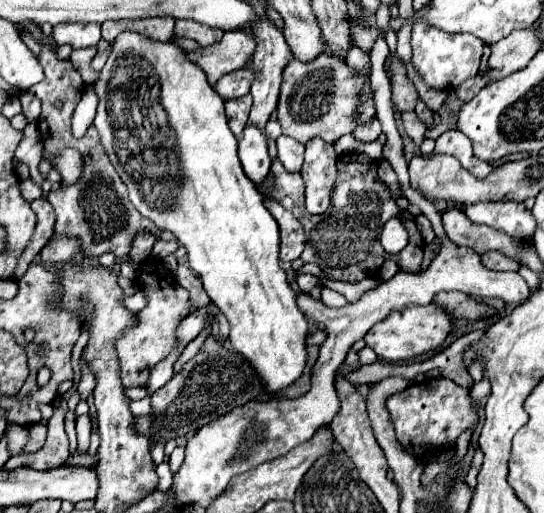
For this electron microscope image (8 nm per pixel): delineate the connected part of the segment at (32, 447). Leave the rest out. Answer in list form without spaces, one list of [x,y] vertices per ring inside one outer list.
[[[30,425],[30,441],[26,451],[34,453],[38,449],[42,449],[46,443],[46,425]]]

